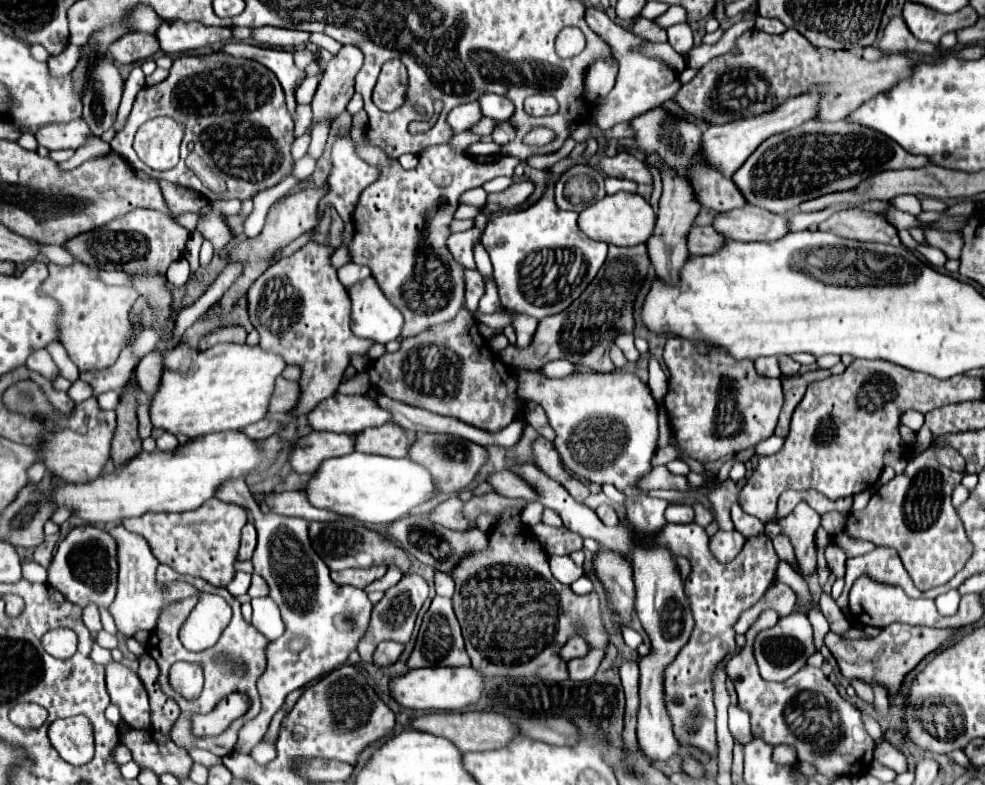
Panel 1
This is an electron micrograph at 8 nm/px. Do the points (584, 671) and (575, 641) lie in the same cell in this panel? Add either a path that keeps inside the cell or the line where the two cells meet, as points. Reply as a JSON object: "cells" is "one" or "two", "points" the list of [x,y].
{"cells":"two","points":[[567,663],[570,660],[573,660],[574,658],[584,657],[588,653],[589,648]]}

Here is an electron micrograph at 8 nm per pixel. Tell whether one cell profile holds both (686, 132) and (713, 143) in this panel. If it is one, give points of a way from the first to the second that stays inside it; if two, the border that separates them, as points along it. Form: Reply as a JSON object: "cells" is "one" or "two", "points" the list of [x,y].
{"cells":"two","points":[[703,128],[702,152],[704,156],[711,165],[715,165],[718,170],[721,170],[722,174],[732,177]]}

